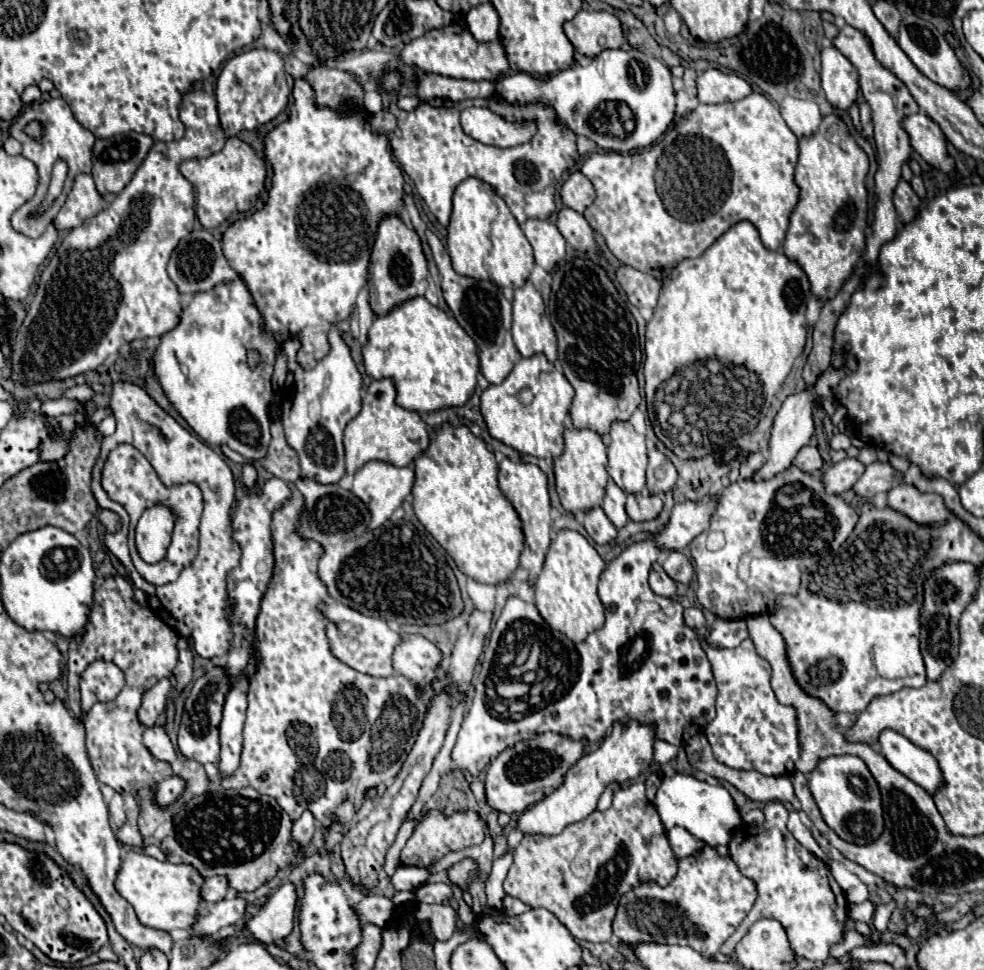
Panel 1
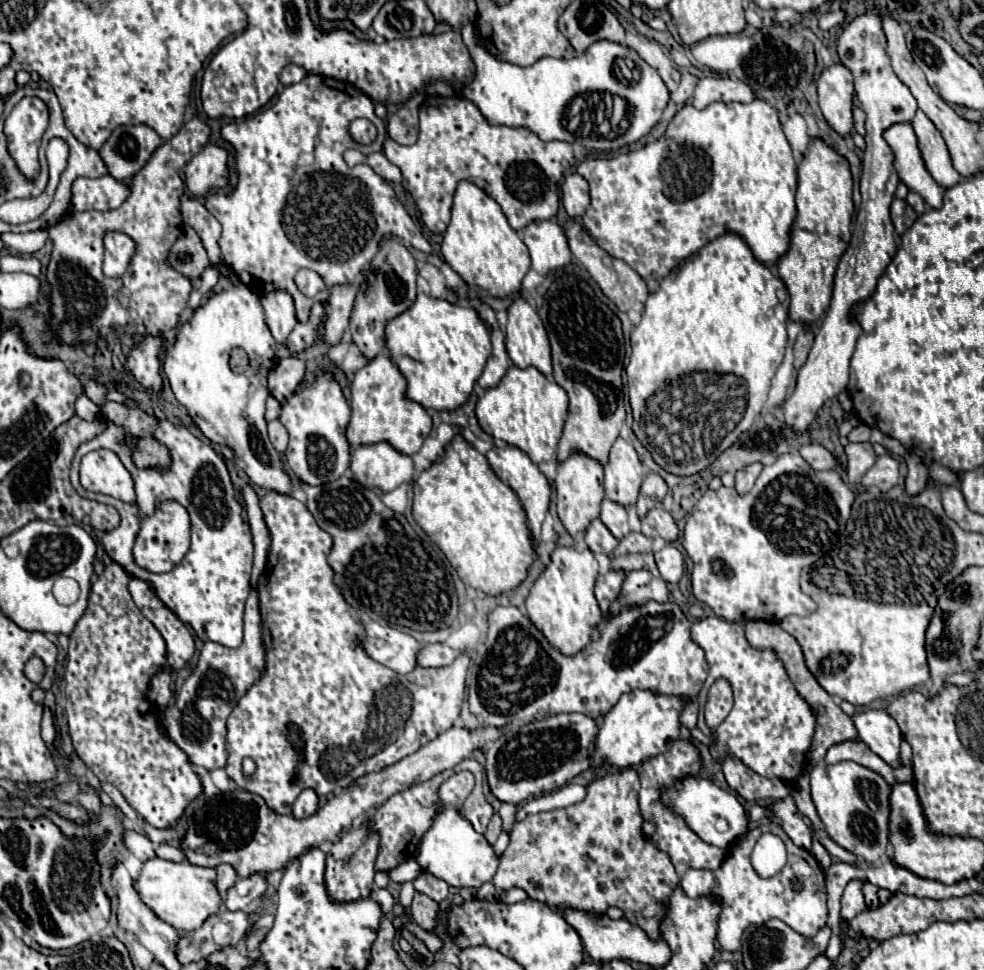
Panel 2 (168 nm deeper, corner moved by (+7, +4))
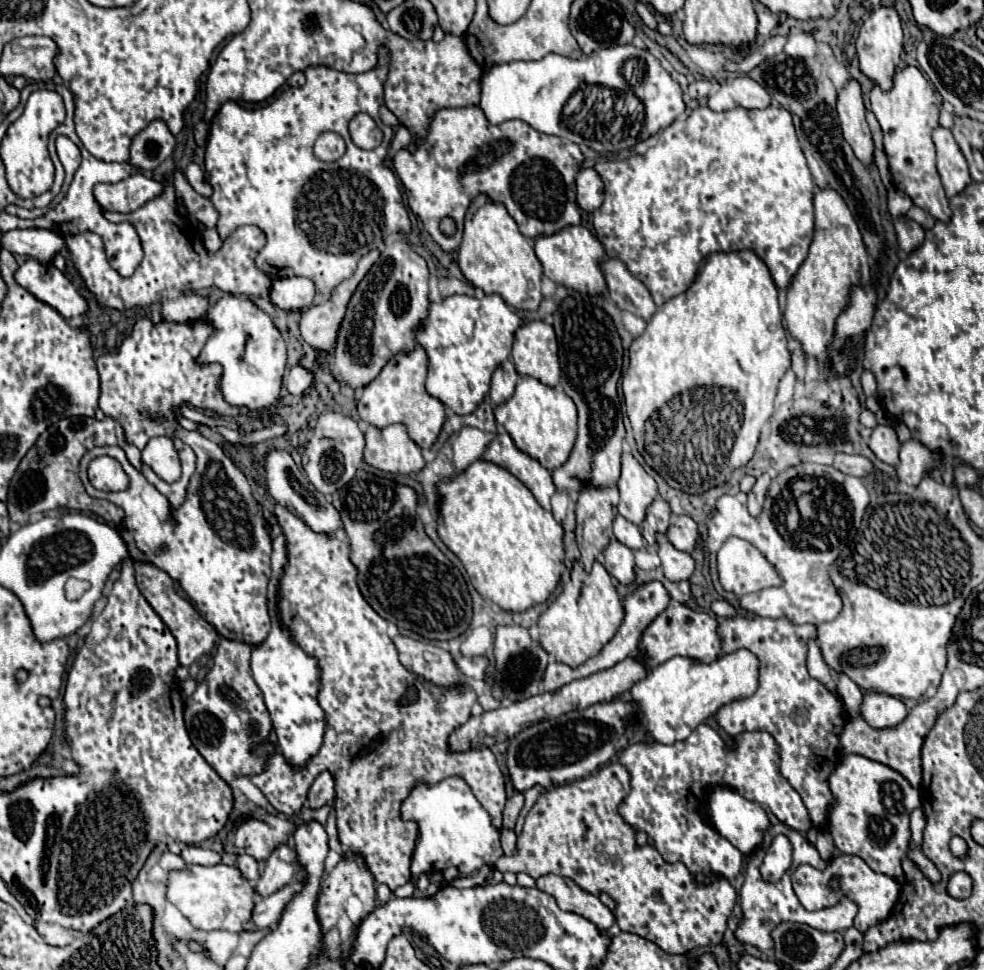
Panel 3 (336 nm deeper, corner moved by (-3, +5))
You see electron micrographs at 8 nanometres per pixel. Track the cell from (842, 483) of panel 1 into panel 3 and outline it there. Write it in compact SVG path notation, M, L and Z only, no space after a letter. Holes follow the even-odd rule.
M875 426L867 444L879 460L883 460L887 464L893 464L893 466L899 462L901 442L899 442L897 432L895 432L893 426Z

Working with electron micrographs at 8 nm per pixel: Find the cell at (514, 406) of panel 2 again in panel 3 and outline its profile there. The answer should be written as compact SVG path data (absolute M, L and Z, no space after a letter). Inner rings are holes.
M521 376L515 394L495 408L495 420L505 424L511 440L523 454L539 460L547 470L555 470L565 464L577 438L577 408L571 398L567 398L563 390L549 388L529 376Z

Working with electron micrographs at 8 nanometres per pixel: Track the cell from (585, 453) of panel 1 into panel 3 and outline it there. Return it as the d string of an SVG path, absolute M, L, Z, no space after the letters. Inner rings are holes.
M583 488L577 502L577 546L581 550L583 568L589 572L593 562L613 538L613 520L617 516L617 488Z

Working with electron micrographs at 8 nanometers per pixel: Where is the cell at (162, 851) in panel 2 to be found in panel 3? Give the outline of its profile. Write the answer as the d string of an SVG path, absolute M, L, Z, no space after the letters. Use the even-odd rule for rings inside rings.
M185 846L181 852L183 860L191 866L191 864L199 864L199 866L215 866L221 862L221 854L211 850L211 848L201 848L201 846Z

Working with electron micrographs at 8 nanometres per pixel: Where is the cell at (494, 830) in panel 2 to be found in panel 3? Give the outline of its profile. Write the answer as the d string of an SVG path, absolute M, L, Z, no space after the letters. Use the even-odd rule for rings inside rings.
M515 792L515 794L511 794L511 798L507 800L507 804L505 804L505 808L503 808L503 826L507 828L507 830L513 830L515 828L515 820L517 820L517 816L519 816L519 812L521 812L523 808L523 792L519 794L519 792Z

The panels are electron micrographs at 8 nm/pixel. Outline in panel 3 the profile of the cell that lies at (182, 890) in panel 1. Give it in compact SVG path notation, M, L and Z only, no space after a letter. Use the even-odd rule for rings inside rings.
M225 864L209 868L187 866L187 870L169 872L167 880L167 900L175 904L193 926L199 926L201 930L229 930L235 934L245 932L251 926L255 896L255 888L241 876L241 870Z

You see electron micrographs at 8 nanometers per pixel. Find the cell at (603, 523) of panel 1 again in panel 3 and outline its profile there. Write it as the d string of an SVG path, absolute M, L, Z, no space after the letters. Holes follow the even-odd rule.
M615 538L607 546L607 550L603 552L603 562L601 564L621 584L631 584L635 580L633 552L627 546L623 546L621 542L617 542Z

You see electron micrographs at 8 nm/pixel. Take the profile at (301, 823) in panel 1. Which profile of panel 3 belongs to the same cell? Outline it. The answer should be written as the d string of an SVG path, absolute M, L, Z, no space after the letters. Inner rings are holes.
M325 770L315 778L315 782L309 790L309 806L311 808L321 808L325 804L333 804L333 800L335 800L333 776Z

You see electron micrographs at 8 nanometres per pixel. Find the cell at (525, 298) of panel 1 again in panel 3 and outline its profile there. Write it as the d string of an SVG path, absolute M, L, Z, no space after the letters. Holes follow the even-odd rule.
M539 320L525 322L515 334L511 360L517 374L531 376L545 386L559 384L561 368L557 356L557 338L549 324Z

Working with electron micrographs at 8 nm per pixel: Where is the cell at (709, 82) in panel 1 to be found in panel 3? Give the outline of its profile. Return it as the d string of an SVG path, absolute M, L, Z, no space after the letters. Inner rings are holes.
M743 74L723 84L719 92L709 96L707 106L715 112L727 112L737 106L749 108L749 110L755 110L755 108L761 110L761 108L767 108L769 102L771 102L771 96L767 94L767 90L755 80L751 80L747 74Z

